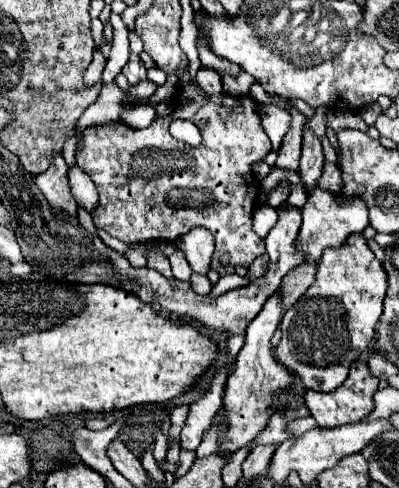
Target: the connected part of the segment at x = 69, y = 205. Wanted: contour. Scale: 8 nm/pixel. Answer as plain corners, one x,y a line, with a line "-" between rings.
54,152
50,158
50,168
46,172
38,174
34,182
40,188
40,192
48,198
50,206
56,210
56,216
64,214
64,216
74,218
78,204
72,198
66,172
68,172
68,166
66,166
62,154

